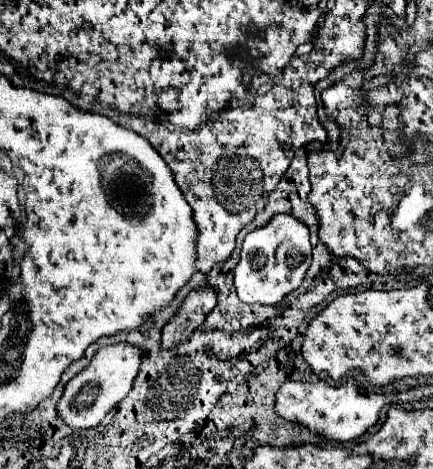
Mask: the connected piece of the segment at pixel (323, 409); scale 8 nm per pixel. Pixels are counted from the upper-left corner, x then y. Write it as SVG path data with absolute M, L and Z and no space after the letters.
M286 380L276 392L276 414L306 426L324 440L350 442L362 436L370 426L376 424L378 412L396 400L396 394L362 394L354 382L346 382L340 388L328 386L324 380L318 382L292 382Z

